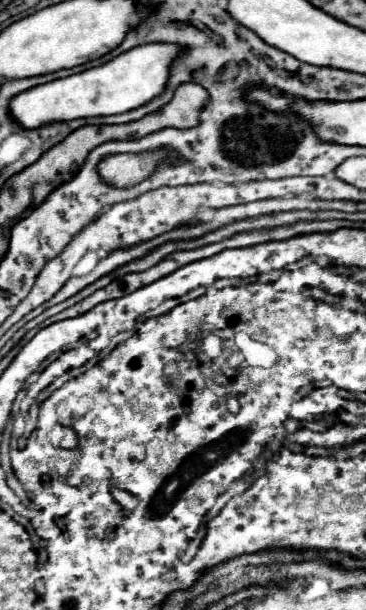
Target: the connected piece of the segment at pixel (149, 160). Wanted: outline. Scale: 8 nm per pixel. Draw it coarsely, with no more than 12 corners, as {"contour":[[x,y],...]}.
{"contour":[[169,148],[105,156],[97,172],[109,186],[135,186],[149,178]]}

